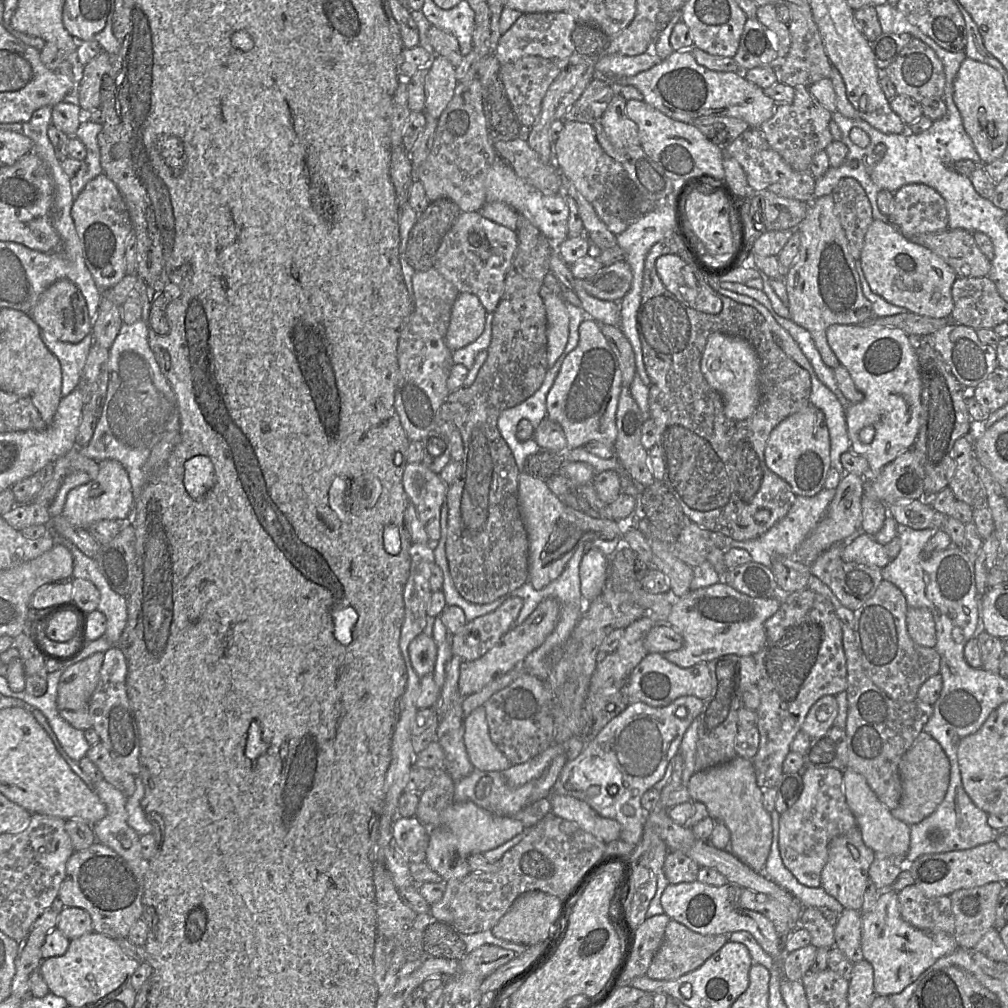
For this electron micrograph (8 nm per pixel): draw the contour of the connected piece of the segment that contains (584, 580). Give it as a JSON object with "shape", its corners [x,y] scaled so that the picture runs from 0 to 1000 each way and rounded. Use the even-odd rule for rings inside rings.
{"shape":[[[587,539],[579,540],[579,550],[574,566],[577,592],[580,598],[589,595],[596,587],[600,579],[603,554],[598,549],[587,543]]]}

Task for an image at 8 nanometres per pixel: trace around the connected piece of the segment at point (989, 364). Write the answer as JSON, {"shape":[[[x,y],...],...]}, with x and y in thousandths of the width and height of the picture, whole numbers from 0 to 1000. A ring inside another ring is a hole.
{"shape":[[[951,321],[938,323],[926,331],[926,344],[955,385],[968,385],[984,371],[992,371],[987,344],[975,341],[965,325]]]}

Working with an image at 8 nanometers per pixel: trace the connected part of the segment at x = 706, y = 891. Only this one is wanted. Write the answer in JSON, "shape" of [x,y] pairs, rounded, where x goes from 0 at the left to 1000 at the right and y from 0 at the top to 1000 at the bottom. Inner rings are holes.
{"shape":[[[693,873],[673,877],[664,876],[656,889],[656,897],[659,906],[666,912],[688,925],[696,928],[714,928],[741,924],[768,952],[776,951],[779,946],[778,931],[773,928],[761,910],[735,899],[736,884],[736,880],[724,875],[716,879],[698,877]]]}

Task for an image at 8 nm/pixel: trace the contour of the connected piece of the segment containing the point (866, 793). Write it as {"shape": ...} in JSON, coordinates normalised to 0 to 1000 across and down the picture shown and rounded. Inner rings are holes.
{"shape":[[[841,761],[835,767],[839,796],[847,809],[858,838],[864,841],[869,848],[898,851],[903,839],[903,819],[885,809],[854,768]]]}

